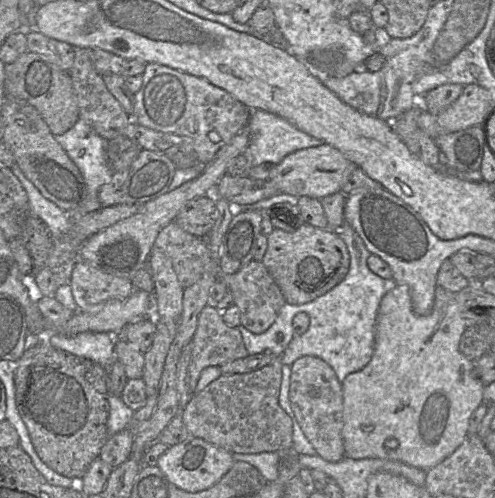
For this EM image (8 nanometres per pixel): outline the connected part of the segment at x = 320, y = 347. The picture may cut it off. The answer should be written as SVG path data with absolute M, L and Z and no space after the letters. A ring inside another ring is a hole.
M344 223L338 233L350 255L349 270L338 285L305 304L293 305L286 302L274 323L263 333L252 333L241 324L237 328L250 355L271 354L280 357L282 364L288 366L302 356L315 356L332 367L342 384L348 374L365 367L373 355L378 308L393 280L385 280L369 269L367 258L371 253L349 224ZM299 312L309 316L310 324L305 333L294 336L292 322Z

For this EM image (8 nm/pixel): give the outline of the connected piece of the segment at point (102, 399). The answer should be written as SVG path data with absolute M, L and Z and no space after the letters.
M38 340L26 348L14 364L16 407L39 458L58 474L79 482L109 438L108 373L87 358L60 349L48 353L47 342Z

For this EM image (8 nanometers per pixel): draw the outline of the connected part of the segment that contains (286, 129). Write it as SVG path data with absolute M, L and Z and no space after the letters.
M251 110L246 130L250 138L244 153L248 169L263 163L276 165L293 152L325 144L286 119L263 110Z

